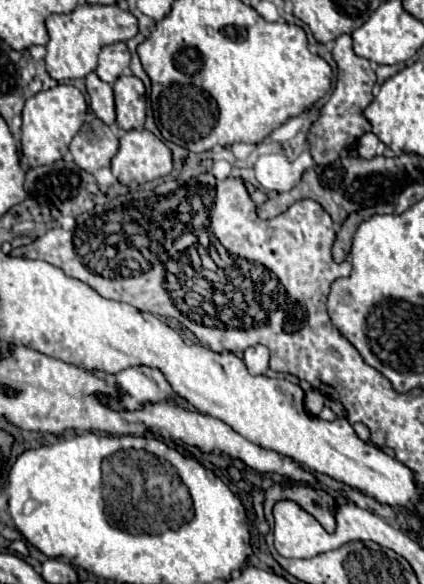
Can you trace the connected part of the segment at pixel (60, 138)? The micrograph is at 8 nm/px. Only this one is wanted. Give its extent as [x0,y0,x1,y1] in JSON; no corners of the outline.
[21,84,87,168]

